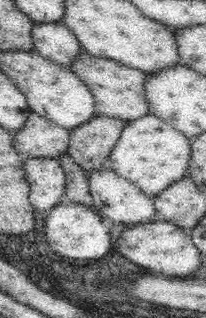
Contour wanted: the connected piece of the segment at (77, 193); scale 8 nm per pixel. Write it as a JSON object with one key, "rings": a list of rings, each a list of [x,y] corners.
{"rings":[[[66,152],[58,158],[66,171],[66,192],[64,199],[72,204],[81,204],[96,214],[98,207],[94,203],[94,197],[90,193],[89,177],[79,166],[67,155]]]}

